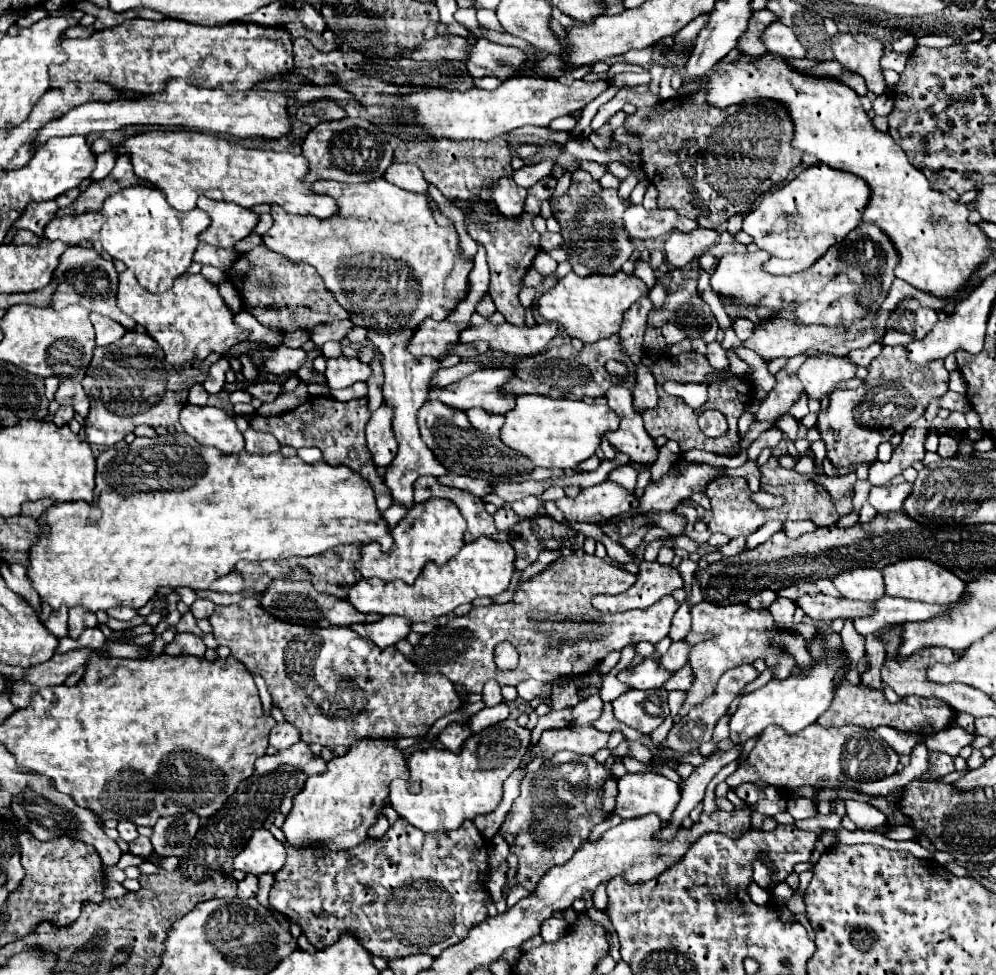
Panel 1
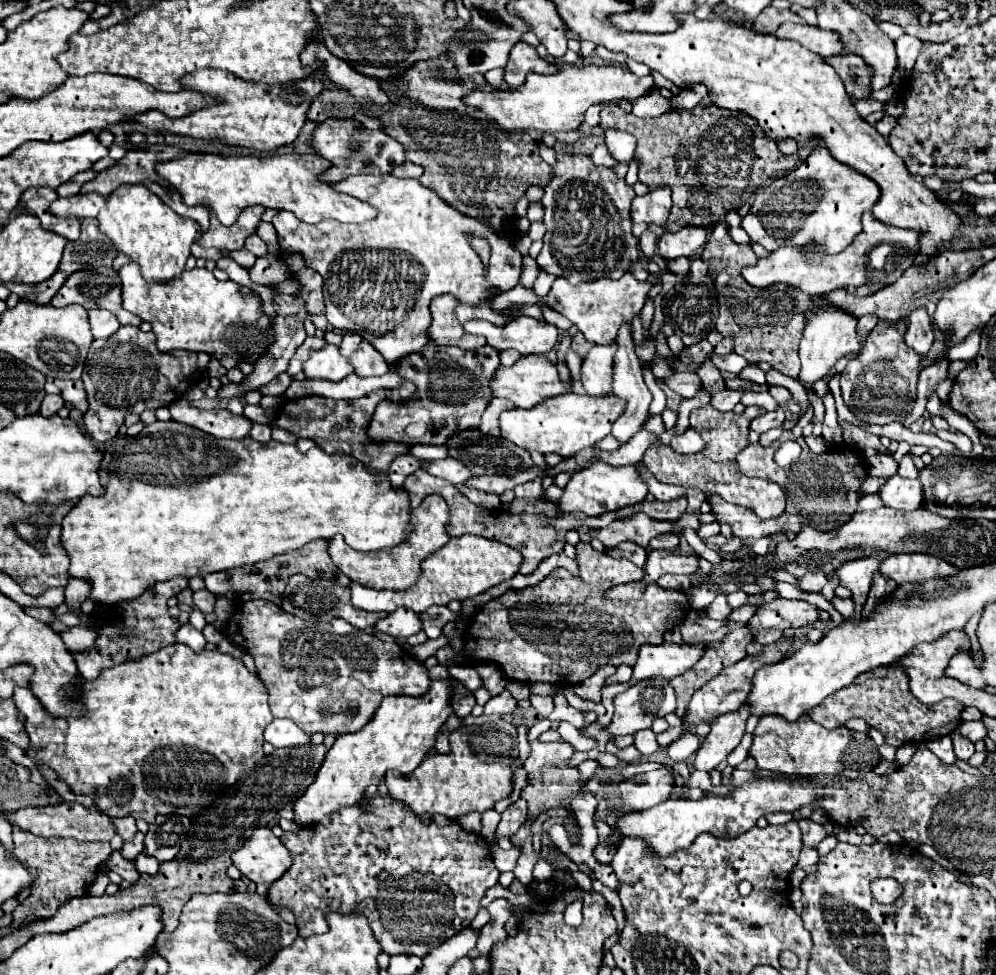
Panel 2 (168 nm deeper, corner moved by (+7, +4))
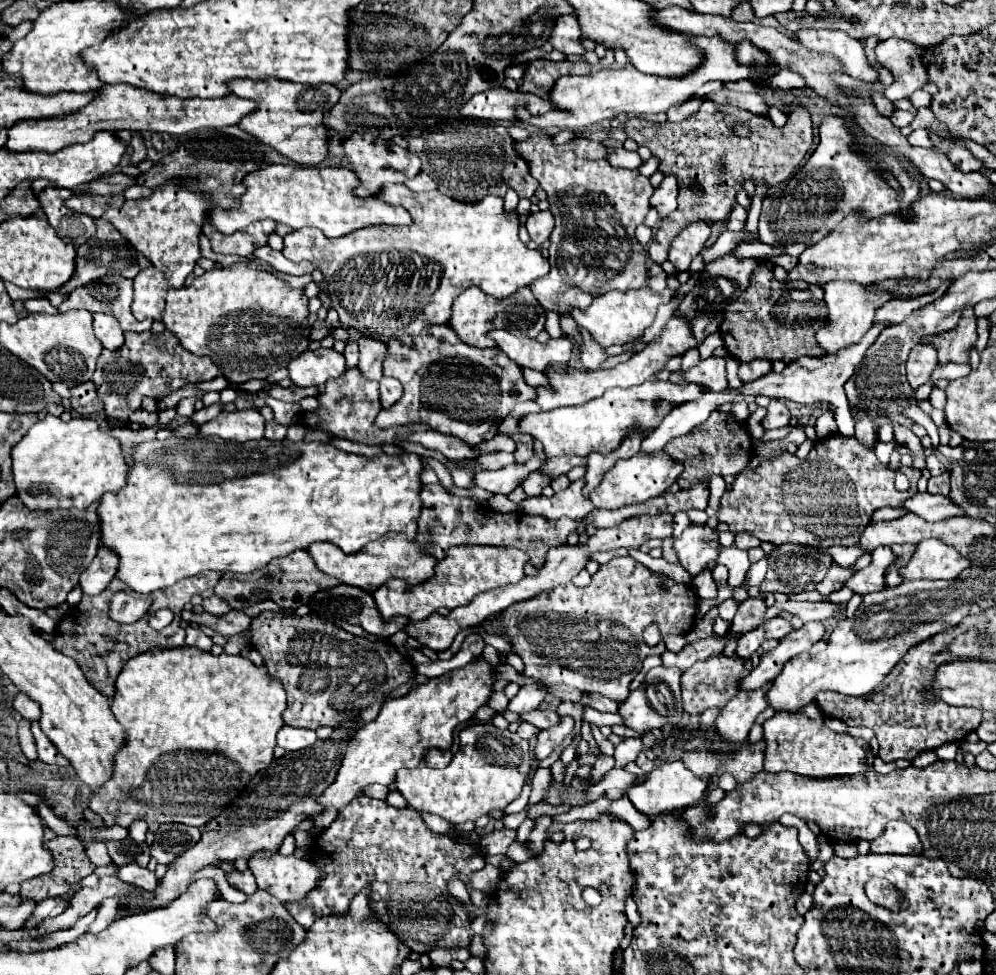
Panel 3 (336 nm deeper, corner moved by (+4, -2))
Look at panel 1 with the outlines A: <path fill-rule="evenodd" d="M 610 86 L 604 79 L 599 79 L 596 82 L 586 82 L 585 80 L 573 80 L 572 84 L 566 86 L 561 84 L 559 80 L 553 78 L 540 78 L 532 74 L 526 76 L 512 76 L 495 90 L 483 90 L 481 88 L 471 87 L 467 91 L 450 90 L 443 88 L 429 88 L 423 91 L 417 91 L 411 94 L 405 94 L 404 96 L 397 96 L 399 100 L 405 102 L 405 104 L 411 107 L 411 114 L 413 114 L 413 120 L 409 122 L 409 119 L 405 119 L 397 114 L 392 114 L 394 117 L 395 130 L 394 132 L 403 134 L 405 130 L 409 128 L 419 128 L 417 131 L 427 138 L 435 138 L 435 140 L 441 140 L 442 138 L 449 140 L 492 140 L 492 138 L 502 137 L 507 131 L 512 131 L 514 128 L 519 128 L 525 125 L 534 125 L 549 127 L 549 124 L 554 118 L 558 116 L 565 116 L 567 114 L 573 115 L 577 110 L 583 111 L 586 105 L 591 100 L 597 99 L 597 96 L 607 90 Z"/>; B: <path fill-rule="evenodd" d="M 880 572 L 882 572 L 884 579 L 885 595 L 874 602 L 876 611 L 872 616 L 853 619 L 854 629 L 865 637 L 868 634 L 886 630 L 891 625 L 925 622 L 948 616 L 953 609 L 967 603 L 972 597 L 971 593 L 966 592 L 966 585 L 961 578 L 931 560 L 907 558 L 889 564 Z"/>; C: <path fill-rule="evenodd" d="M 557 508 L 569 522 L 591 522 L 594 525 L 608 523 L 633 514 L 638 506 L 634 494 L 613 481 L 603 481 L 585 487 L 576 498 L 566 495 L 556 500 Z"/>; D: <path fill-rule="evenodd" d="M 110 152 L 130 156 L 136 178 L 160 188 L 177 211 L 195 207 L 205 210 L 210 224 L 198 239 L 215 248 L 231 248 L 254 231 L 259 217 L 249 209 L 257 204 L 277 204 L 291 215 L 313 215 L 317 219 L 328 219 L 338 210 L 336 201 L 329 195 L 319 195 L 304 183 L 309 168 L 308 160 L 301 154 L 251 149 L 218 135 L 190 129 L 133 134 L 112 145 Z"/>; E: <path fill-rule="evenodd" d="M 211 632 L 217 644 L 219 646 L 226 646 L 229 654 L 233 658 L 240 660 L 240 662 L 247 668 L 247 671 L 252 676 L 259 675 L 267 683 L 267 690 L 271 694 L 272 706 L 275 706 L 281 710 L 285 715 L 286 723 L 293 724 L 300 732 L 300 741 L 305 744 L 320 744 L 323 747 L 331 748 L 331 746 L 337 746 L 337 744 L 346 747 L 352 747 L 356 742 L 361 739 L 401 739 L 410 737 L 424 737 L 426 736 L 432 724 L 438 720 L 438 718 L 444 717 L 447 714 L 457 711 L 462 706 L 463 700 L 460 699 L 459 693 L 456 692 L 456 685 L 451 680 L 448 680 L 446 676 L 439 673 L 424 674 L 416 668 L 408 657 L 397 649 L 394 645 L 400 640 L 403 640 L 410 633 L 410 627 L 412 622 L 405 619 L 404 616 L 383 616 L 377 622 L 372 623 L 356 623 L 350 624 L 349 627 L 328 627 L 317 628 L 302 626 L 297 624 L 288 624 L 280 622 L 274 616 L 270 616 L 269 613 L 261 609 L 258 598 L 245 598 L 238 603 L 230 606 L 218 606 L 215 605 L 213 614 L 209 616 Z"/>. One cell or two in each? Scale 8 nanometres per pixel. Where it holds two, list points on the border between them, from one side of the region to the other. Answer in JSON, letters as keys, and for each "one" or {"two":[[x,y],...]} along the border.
{"A":"one","B":{"two":[[965,592],[952,603],[943,605],[885,595]]},"C":"one","D":{"two":[[196,206],[196,199],[201,194],[204,194],[209,198],[237,203],[248,209]]},"E":{"two":[[348,627],[363,637],[370,639],[379,647],[393,646]]}}

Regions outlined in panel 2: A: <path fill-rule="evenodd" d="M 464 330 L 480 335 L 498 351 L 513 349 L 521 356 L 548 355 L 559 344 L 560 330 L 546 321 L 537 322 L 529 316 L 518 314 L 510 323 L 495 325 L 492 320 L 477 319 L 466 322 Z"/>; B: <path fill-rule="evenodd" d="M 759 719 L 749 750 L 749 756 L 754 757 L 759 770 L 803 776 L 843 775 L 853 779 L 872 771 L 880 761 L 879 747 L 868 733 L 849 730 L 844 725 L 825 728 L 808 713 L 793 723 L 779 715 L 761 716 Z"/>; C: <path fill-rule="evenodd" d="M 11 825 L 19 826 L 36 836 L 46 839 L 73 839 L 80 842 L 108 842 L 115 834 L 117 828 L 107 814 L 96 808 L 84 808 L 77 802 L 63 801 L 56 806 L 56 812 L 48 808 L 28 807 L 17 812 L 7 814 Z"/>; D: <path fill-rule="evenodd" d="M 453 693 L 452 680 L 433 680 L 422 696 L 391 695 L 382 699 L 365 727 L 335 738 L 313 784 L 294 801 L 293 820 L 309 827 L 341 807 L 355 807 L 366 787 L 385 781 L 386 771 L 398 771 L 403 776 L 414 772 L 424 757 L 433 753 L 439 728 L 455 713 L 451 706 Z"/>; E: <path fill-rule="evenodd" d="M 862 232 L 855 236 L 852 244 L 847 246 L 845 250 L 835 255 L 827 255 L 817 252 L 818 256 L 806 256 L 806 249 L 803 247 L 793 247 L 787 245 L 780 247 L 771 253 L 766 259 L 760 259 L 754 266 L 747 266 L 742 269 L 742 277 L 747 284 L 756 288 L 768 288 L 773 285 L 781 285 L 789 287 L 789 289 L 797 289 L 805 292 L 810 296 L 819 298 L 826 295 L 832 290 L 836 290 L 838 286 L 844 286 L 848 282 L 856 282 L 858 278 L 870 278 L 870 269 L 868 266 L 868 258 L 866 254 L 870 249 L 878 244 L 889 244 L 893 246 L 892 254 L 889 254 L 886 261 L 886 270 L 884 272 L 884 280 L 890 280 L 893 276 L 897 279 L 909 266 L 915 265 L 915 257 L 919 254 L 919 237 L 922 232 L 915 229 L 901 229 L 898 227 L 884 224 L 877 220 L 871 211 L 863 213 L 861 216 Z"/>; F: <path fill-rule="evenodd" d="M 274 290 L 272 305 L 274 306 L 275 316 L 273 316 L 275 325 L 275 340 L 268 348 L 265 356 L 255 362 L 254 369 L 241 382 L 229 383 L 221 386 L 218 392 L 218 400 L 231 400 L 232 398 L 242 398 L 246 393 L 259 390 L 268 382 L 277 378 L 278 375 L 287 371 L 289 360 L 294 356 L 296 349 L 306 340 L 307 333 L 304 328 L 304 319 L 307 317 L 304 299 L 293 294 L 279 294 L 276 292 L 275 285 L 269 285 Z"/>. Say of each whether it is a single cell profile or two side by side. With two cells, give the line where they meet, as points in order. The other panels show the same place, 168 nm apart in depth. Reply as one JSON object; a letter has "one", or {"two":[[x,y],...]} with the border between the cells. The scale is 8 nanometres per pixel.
{"A":"one","B":"one","C":"one","D":"one","E":"one","F":"one"}

